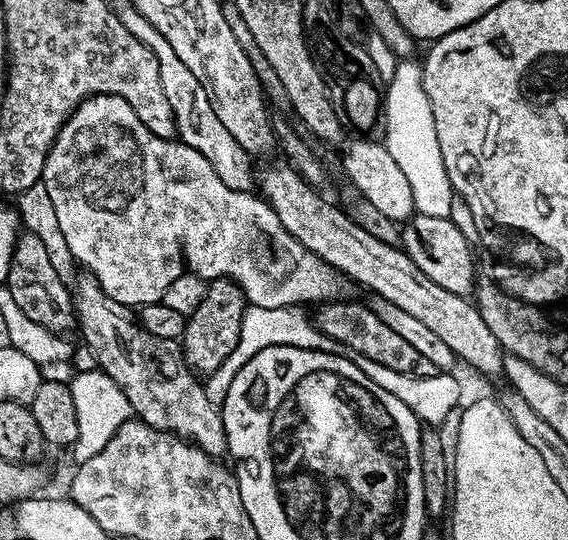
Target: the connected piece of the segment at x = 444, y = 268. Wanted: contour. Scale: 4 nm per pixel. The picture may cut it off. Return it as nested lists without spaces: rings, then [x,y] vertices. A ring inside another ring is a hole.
[[[414,213],[401,230],[400,245],[406,254],[415,260],[419,272],[424,272],[435,284],[447,288],[447,292],[472,295],[475,290],[473,282],[473,250],[471,240],[459,232],[457,225],[450,218],[423,216]]]

